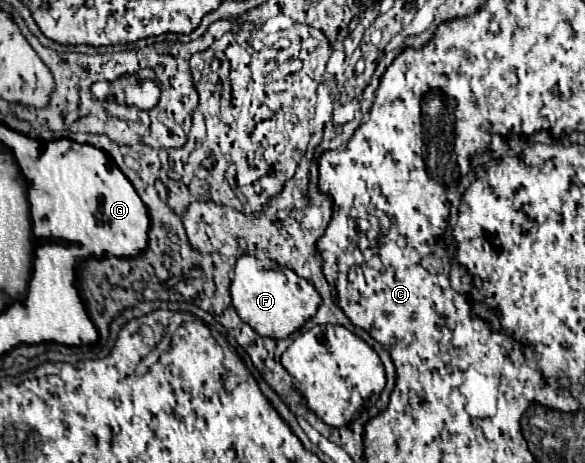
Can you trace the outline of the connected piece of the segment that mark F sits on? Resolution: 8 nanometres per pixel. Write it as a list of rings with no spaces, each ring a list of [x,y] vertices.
[[[242,255],[236,261],[230,295],[240,319],[248,323],[258,335],[270,339],[286,339],[292,335],[316,313],[322,301],[312,283],[298,277],[290,269],[282,269],[272,261],[260,261],[254,255]]]

